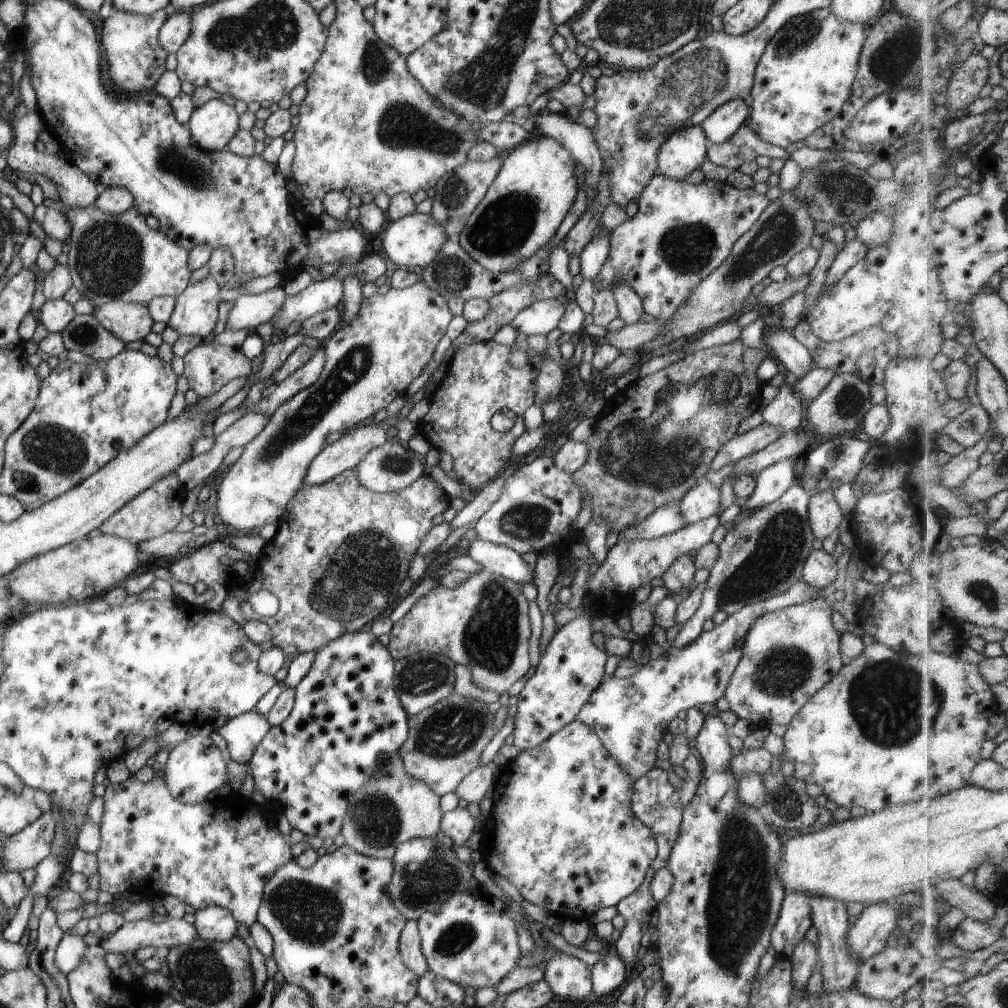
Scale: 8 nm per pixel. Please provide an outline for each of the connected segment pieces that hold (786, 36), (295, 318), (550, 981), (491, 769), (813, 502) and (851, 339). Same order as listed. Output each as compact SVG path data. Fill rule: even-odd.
M823 7L791 17L769 37L754 68L750 90L751 107L748 108L746 120L746 124L759 139L781 148L793 143L800 145L808 134L823 126L840 111L850 93L866 28L865 24L841 20L829 7Z
M329 275L328 277L323 277L321 280L309 283L305 289L297 294L286 296L280 310L267 321L272 324L273 332L275 328L278 328L281 334L283 334L290 322L298 322L300 324L303 319L316 312L327 310L332 306L339 306L344 291L343 281L341 277L337 278L335 275Z
M555 951L543 964L543 979L555 998L581 1000L592 998L589 966L583 961Z
M492 761L474 768L459 781L459 784L453 789L453 793L458 797L458 800L479 803L485 797L487 787L495 785L496 776L493 774L497 770L498 766L493 764Z
M832 489L809 495L807 514L812 535L819 540L838 531L843 515L833 498Z
M797 324L792 335L809 351L810 357L817 367L832 368L837 373L857 375L865 384L873 386L882 384L887 363L896 356L898 349L895 334L884 331L879 325L858 330L852 335L838 341L822 341L818 339L804 324Z

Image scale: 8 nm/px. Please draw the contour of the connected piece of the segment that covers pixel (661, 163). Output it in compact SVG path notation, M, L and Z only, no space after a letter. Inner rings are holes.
M687 125L665 135L656 152L657 173L683 181L693 169L699 169L708 145L700 125Z

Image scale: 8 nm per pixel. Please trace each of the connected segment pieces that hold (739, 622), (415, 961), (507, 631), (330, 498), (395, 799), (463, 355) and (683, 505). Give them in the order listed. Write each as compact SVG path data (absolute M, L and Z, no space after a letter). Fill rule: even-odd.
M801 580L794 582L784 593L745 605L727 615L721 624L701 632L686 647L676 649L672 646L663 656L648 659L630 678L612 676L601 681L581 705L575 719L586 724L599 737L605 750L632 781L637 780L658 765L657 743L661 741L661 733L667 730L667 723L679 710L714 703L722 696L741 658L744 636L753 620L766 612L813 600L819 590Z
M407 919L398 938L401 960L409 971L419 978L428 970L425 957L420 949L420 936L416 919Z
M482 569L478 574L470 574L468 579L465 579L460 585L455 588L445 588L444 586L438 585L429 590L426 594L419 597L415 603L412 604L408 612L397 621L392 622L392 627L389 629L389 644L386 646L389 654L393 657L393 660L407 656L408 654L418 653L421 651L433 652L433 654L443 654L455 664L463 664L470 670L471 680L473 684L479 688L483 688L485 692L495 690L500 695L507 689L516 687L528 674L526 673L529 668L529 658L527 657L527 640L530 634L530 620L528 617L528 604L530 603L525 599L525 596L521 594L518 584L512 580L503 578L502 576L493 574L492 572Z
M354 467L340 472L327 482L318 485L303 485L286 504L285 512L283 512L281 518L277 520L275 534L272 536L272 539L265 543L265 546L257 554L256 566L252 570L253 576L251 580L243 585L240 609L245 620L253 619L267 624L270 628L270 641L273 646L278 646L281 650L284 650L286 655L301 654L305 651L316 651L326 642L329 642L342 633L350 633L357 631L359 628L367 627L375 617L387 613L398 601L399 595L397 594L397 588L399 588L402 580L406 577L409 562L411 562L411 559L416 554L416 548L419 546L422 538L432 527L431 518L436 514L443 514L448 507L447 499L441 487L437 485L437 482L433 481L431 476L425 474L422 474L417 480L414 480L411 484L408 484L405 488L397 492L379 494L373 491L367 491L366 488L363 488L357 482L354 475ZM259 589L268 590L277 597L277 612L270 617L259 616L251 608L250 602L246 600L249 594Z
M393 753L387 762L391 766L389 774L375 771L360 789L350 796L347 808L342 816L340 833L344 844L359 854L391 860L395 846L413 837L434 837L439 828L442 815L439 809L439 797L422 781L412 777L405 769L399 753Z
M518 334L513 342L529 357L527 364L519 369L507 363L510 346L495 343L493 339L456 348L443 378L429 394L427 413L416 424L419 434L432 448L452 456L456 481L463 487L469 486L471 492L481 490L481 486L506 467L515 439L525 431L522 412L534 403L535 379L542 363L538 354L528 347L525 337ZM501 408L515 414L513 426L505 432L495 431L489 425L491 415Z
M702 480L680 498L679 512L686 526L720 512L719 488Z

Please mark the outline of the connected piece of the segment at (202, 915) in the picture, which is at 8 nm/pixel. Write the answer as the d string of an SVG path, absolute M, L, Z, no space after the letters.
M209 905L194 912L194 927L203 940L226 941L235 935L236 920L226 908Z

